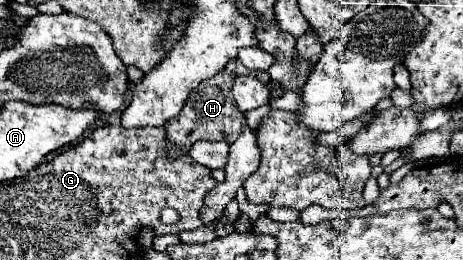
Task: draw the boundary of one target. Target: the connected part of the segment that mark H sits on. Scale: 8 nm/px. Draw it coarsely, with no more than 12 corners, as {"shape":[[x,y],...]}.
{"shape":[[228,70],[164,124],[172,158],[198,140],[236,142],[246,126]]}

